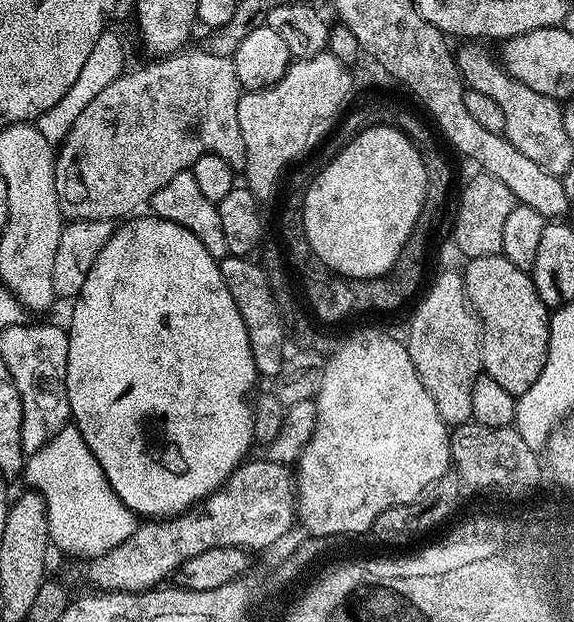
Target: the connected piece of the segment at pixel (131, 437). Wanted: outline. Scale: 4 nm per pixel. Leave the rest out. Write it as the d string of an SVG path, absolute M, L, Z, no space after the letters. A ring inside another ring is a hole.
M154 215L146 216L124 224L127 225L124 229L118 228L112 234L110 244L103 249L93 271L89 273L85 287L81 287L75 303L79 305L72 307L71 325L69 324L67 329L69 363L65 383L69 395L71 421L75 428L81 431L97 463L101 463L121 503L125 503L125 507L129 507L140 518L166 519L187 512L209 494L222 489L232 473L250 454L247 452L255 441L255 415L252 402L247 402L246 397L247 392L254 387L255 381L257 382L257 374L253 351L249 345L249 331L245 331L245 319L241 319L241 311L237 311L237 303L233 303L233 295L229 295L229 287L225 287L225 279L221 279L219 261L213 255L209 255L209 251L205 251L205 243L201 243L201 239L193 235L193 231L185 231L185 227L177 227L177 223L169 223Z

